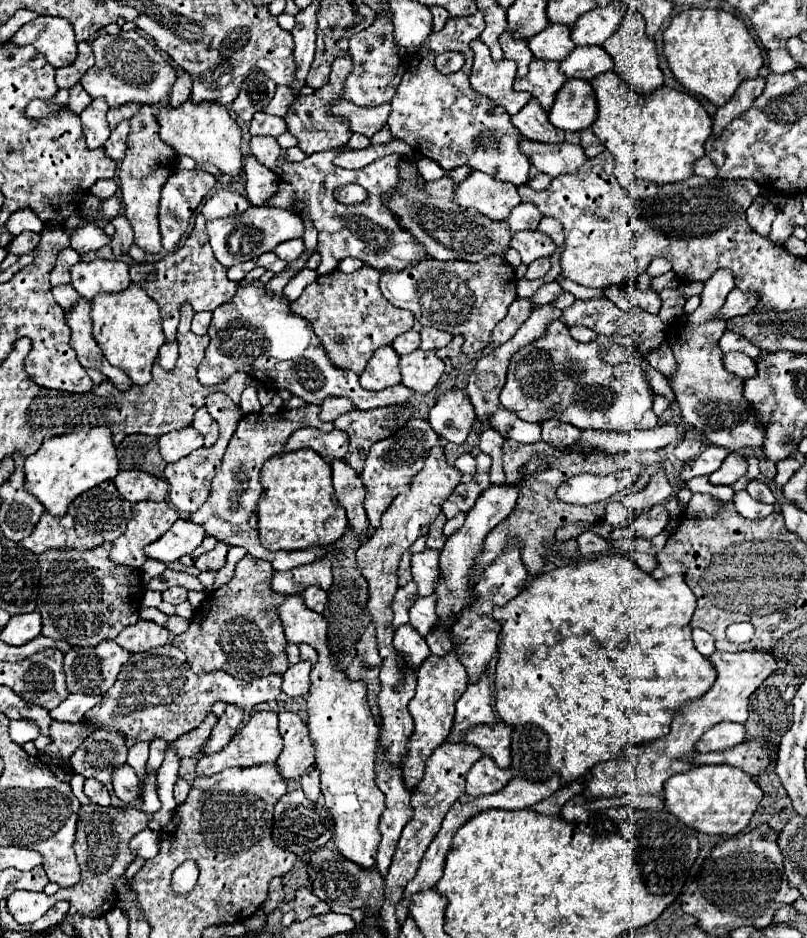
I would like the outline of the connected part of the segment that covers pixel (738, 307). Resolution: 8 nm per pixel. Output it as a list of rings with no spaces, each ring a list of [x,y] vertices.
[[[738,287],[728,295],[722,311],[720,311],[720,317],[724,319],[732,319],[732,317],[738,317],[738,315],[746,315],[750,311],[756,309],[756,295],[748,295],[748,291],[738,291]]]

